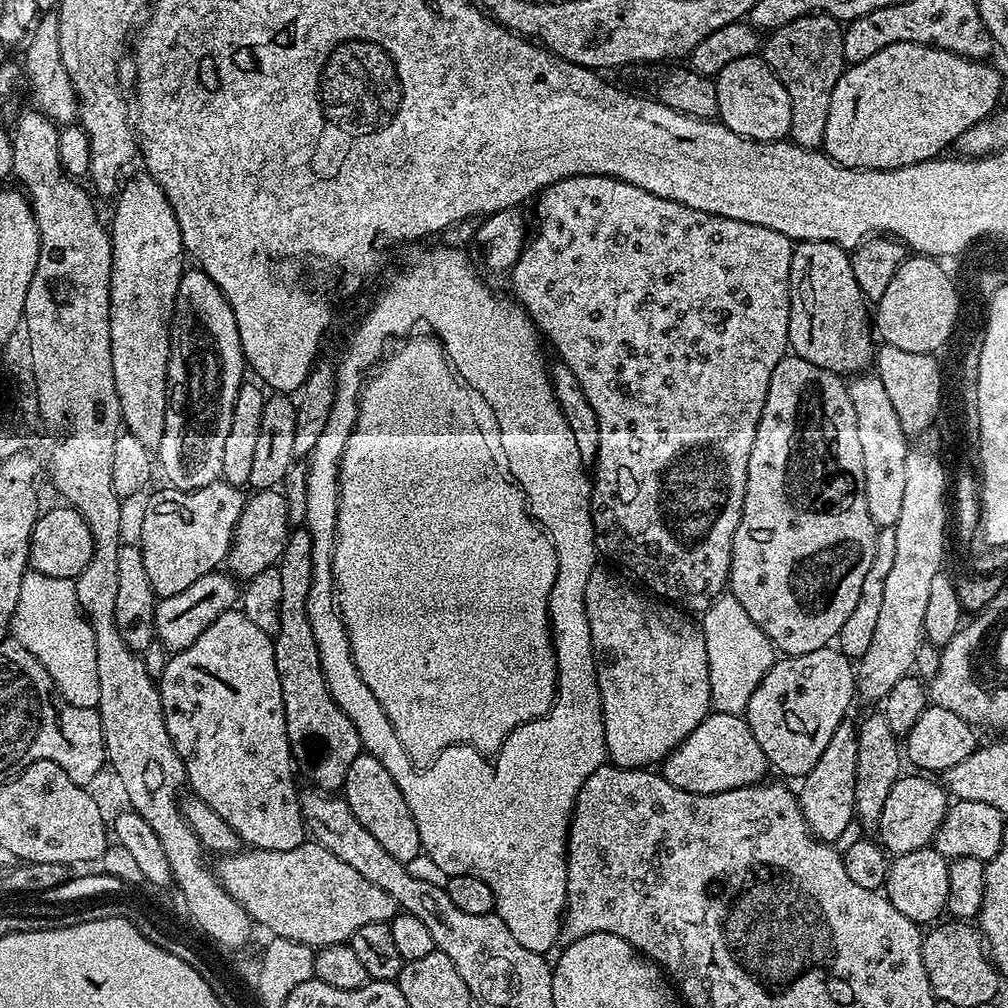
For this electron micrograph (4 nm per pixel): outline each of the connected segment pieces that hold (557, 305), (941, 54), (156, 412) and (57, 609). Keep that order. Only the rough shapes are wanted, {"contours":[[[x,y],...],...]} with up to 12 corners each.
{"contours":[[[609,176],[511,295],[598,414],[596,547],[703,614],[793,241]],[[914,42],[845,67],[823,151],[937,159],[1001,103],[1000,72]],[[158,182],[115,193],[108,299],[127,435],[166,430],[186,253]],[[24,573],[11,635],[96,708],[94,634],[71,580]]]}

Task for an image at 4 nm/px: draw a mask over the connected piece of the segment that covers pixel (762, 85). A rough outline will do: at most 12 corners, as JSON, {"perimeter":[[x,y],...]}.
{"perimeter":[[759,55],[714,79],[719,123],[783,140],[790,94]]}

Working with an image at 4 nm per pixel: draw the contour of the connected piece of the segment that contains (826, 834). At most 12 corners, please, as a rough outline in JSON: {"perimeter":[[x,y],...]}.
{"perimeter":[[845,718],[799,781],[821,842],[856,815],[857,725]]}

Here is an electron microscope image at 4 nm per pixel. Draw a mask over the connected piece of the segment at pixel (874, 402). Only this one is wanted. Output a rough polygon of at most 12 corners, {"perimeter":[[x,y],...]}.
{"perimeter":[[879,376],[847,385],[862,442],[866,510],[898,522],[909,437]]}

